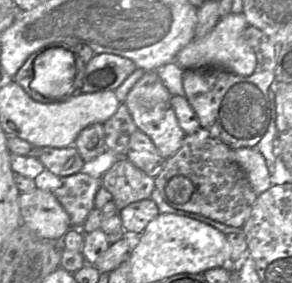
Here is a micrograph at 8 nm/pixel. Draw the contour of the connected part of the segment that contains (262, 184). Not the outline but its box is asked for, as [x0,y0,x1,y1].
[234,147,270,196]

